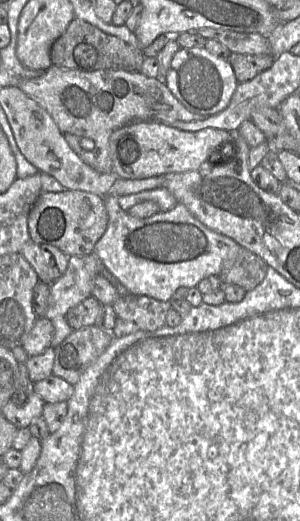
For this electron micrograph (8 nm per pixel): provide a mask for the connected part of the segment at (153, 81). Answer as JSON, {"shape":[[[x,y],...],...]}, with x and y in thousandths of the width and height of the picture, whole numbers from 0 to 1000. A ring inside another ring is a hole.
{"shape":[[[173,123],[143,146],[73,154],[57,167],[167,219],[270,307],[343,334],[373,330],[363,267],[383,250],[443,234],[657,234],[690,225],[627,211],[533,148],[500,150],[470,138],[377,132],[287,138]],[[273,265],[307,267],[313,286],[277,286]]]}

